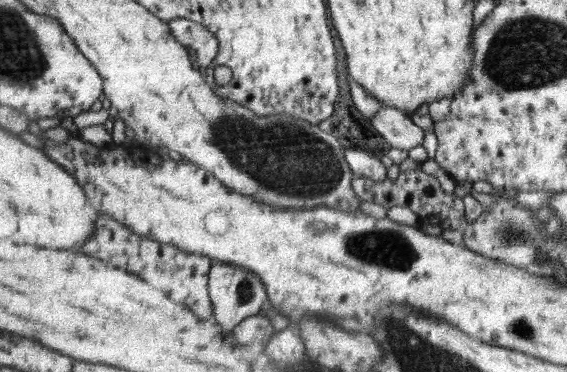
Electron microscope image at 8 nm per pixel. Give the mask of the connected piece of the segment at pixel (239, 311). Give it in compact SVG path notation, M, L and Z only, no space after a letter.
M214 262L210 272L210 294L211 302L214 302L215 320L225 332L233 332L247 317L253 317L261 310L268 295L265 289L262 279L253 271L231 263Z

